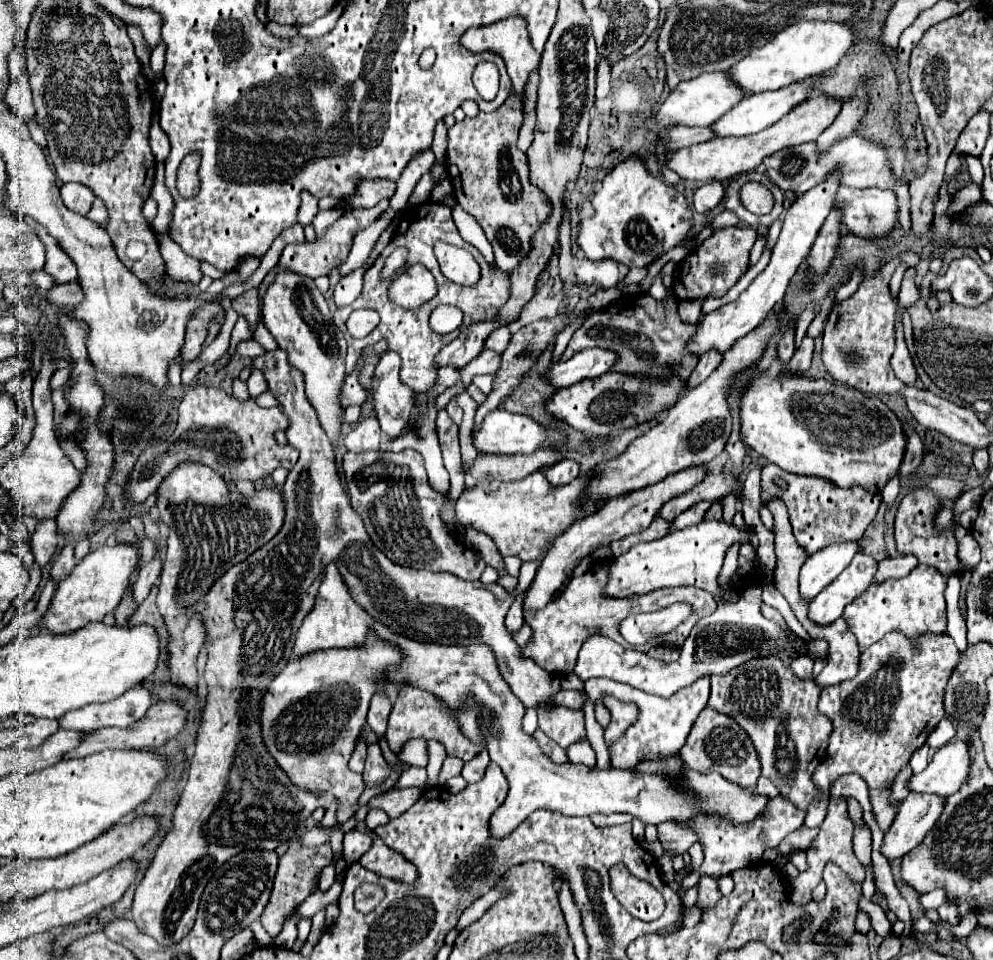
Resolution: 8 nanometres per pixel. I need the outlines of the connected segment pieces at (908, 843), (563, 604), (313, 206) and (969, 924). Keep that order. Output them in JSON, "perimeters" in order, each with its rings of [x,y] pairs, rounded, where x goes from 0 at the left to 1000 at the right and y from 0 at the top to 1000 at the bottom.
{"perimeters":[[[[915,826],[907,836],[897,861],[891,866],[887,891],[893,897],[899,897],[921,884],[942,861],[950,845],[950,836],[952,830]]],[[[599,586],[597,593],[585,601],[575,601],[573,607],[567,611],[565,620],[561,620],[549,634],[543,636],[527,636],[529,649],[537,655],[537,668],[533,672],[525,674],[525,682],[539,689],[543,695],[547,695],[555,703],[573,702],[581,689],[581,674],[589,670],[591,664],[597,659],[609,661],[617,666],[619,670],[631,674],[629,666],[625,664],[621,651],[625,645],[637,639],[654,639],[670,634],[678,628],[694,628],[698,632],[698,641],[716,641],[720,636],[720,626],[716,618],[702,614],[702,611],[680,611],[680,614],[662,614],[650,620],[635,620],[629,624],[613,624],[607,620],[607,611],[611,607],[611,595],[609,586]]],[[[305,201],[305,209],[303,209],[303,218],[299,222],[299,230],[303,234],[311,234],[315,230],[315,226],[319,224],[321,216],[319,216],[319,207],[313,201]]],[[[979,949],[969,957],[966,964],[960,965],[952,960],[952,966],[957,968],[963,975],[974,976],[979,972],[984,963],[983,951]]]]}

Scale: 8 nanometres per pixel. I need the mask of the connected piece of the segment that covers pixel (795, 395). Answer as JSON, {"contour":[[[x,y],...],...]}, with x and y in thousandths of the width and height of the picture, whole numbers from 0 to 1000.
{"contour":[[[764,389],[758,393],[758,397],[750,403],[748,411],[746,411],[746,459],[762,470],[766,476],[770,476],[772,480],[784,484],[787,489],[795,491],[795,493],[803,493],[803,495],[821,495],[821,497],[829,497],[829,499],[835,499],[839,501],[841,505],[845,507],[857,507],[857,505],[867,505],[871,511],[875,514],[887,514],[887,509],[891,507],[891,501],[895,497],[899,497],[903,491],[905,491],[905,484],[909,480],[909,472],[911,472],[911,451],[909,451],[909,443],[907,439],[903,436],[903,432],[893,424],[889,422],[889,418],[885,414],[879,414],[879,411],[871,411],[863,405],[855,405],[853,401],[847,401],[843,397],[837,397],[837,395],[815,395],[811,391],[780,391],[776,393],[774,389]]]}

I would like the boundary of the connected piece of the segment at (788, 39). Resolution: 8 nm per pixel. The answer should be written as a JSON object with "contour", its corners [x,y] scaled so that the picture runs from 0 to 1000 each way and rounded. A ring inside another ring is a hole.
{"contour":[[[805,22],[784,32],[780,41],[772,43],[768,49],[754,53],[754,57],[742,64],[742,68],[738,68],[732,78],[740,89],[744,89],[744,93],[752,97],[782,95],[791,89],[809,84],[811,80],[839,72],[855,51],[857,30],[853,26],[839,22]]]}

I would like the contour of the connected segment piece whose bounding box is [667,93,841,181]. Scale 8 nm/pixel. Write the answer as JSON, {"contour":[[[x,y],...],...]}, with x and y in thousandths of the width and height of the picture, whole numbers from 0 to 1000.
{"contour":[[[817,97],[813,105],[803,109],[803,114],[797,114],[791,122],[787,122],[787,126],[778,128],[774,134],[768,134],[766,139],[760,139],[760,141],[716,145],[710,149],[690,153],[672,166],[672,174],[692,189],[712,189],[712,186],[734,189],[746,180],[758,178],[770,164],[791,153],[801,153],[813,147],[821,147],[841,126],[845,116],[847,116],[847,109],[841,103],[835,103],[827,97]]]}

